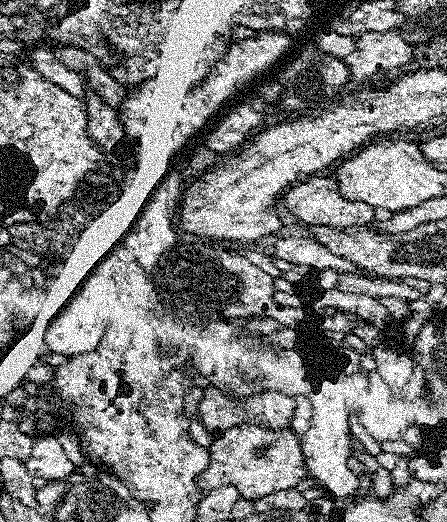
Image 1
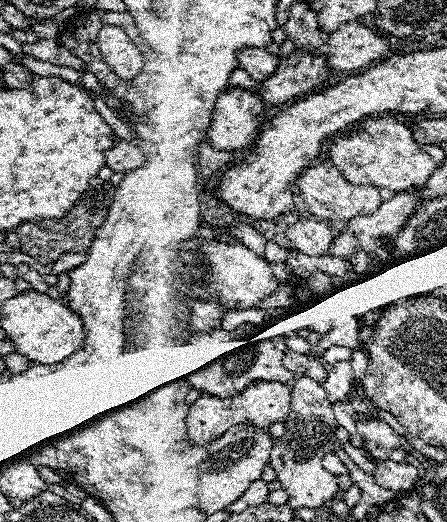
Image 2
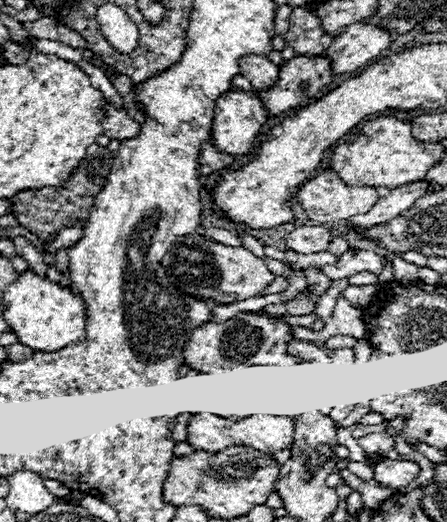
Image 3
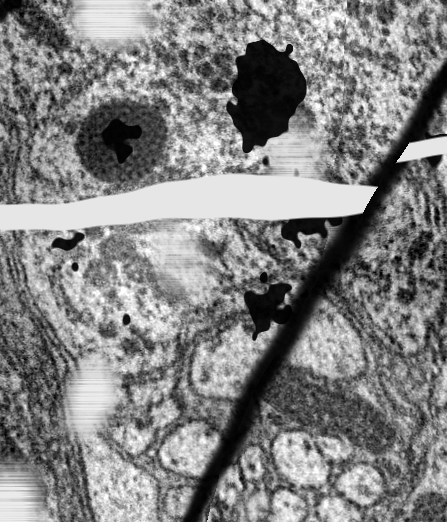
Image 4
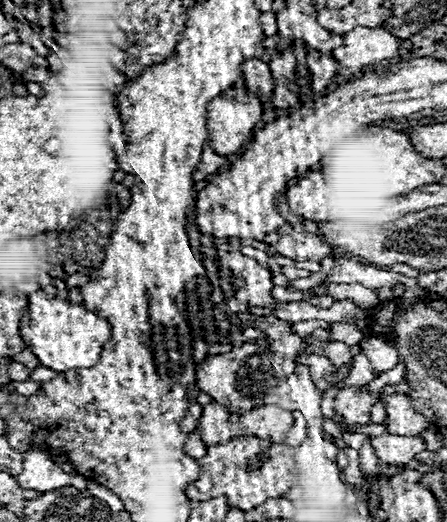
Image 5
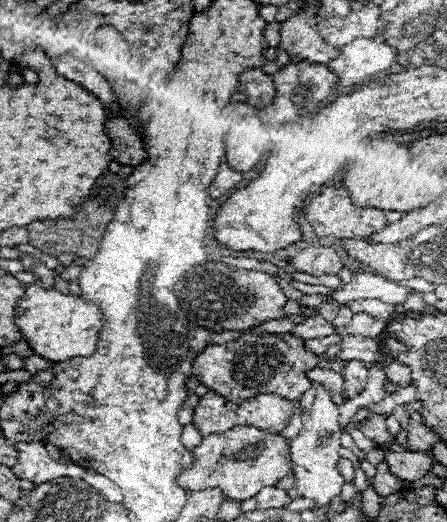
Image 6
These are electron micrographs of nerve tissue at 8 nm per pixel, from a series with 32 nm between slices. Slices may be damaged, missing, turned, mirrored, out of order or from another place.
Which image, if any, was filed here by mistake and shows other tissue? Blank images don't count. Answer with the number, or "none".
4

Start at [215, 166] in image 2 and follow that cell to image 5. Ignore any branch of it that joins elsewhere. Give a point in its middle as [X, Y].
[209, 162]

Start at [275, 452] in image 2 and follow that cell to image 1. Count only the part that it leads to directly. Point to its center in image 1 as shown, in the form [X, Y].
[325, 448]

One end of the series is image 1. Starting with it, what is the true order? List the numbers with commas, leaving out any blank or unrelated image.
1, 5, 6, 3, 2

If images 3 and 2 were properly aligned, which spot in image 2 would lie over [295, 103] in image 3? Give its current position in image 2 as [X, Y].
[295, 93]

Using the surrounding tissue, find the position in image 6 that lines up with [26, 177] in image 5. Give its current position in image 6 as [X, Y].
[23, 166]

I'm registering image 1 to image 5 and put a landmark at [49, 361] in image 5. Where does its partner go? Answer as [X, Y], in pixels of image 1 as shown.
[54, 345]

